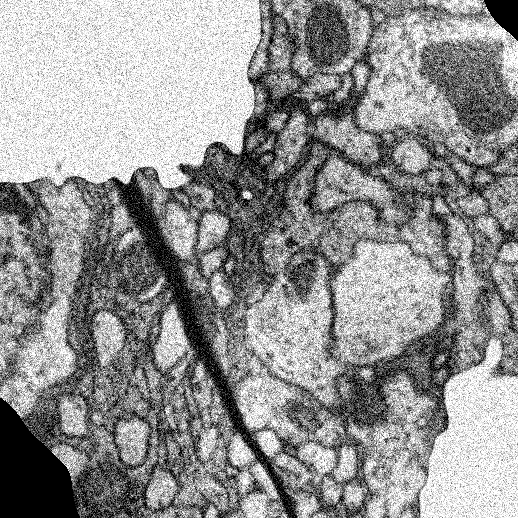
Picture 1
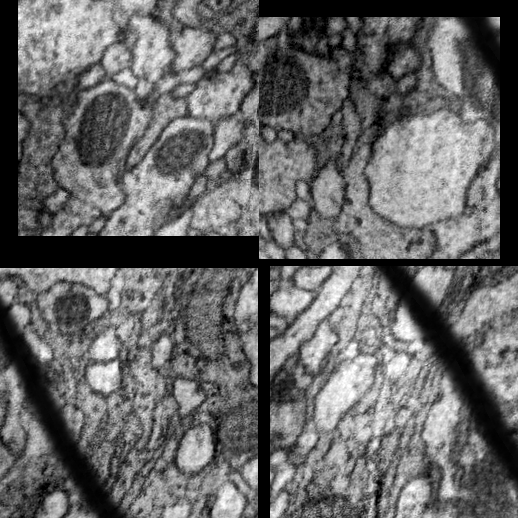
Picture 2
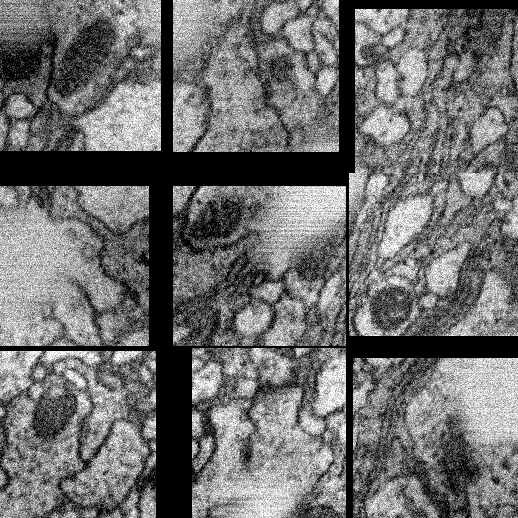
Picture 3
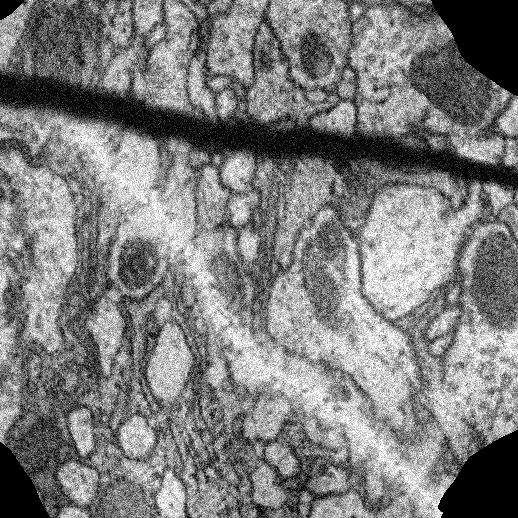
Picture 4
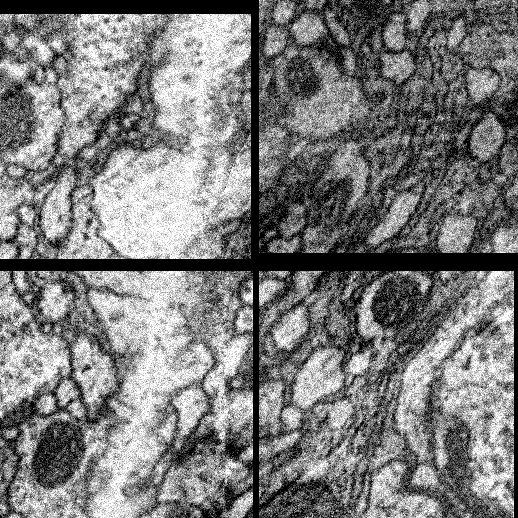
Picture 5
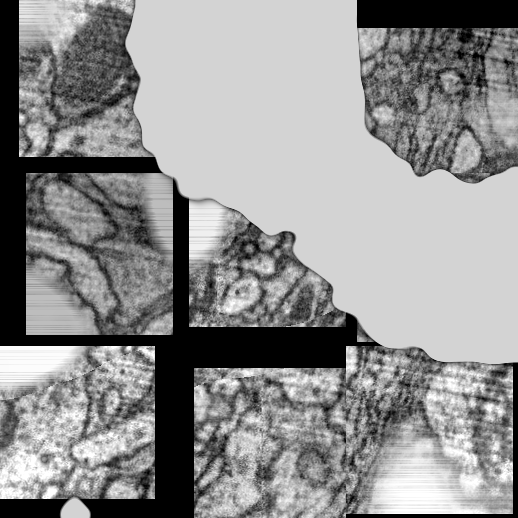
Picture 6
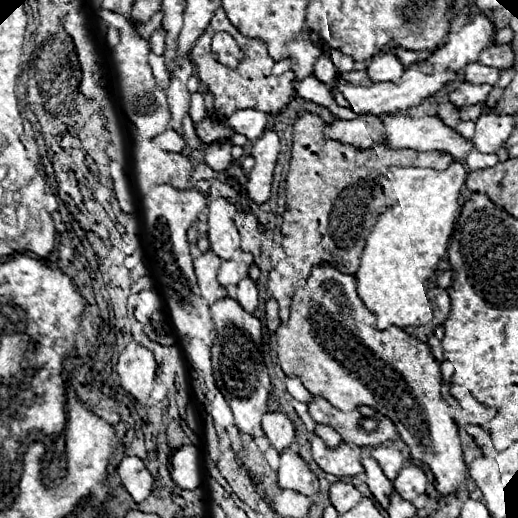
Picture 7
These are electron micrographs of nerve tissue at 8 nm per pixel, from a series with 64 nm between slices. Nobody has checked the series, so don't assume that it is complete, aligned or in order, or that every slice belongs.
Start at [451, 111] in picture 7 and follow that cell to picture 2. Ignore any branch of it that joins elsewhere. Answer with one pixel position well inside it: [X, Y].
[420, 167]

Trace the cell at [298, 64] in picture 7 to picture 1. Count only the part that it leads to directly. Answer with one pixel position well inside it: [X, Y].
[330, 30]

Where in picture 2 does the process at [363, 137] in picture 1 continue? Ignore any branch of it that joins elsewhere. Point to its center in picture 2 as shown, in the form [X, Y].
[152, 57]

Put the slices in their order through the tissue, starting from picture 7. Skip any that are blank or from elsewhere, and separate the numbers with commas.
7, 6, 4, 3, 1, 5, 2

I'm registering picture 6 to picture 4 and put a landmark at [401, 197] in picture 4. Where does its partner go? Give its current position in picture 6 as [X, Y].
[132, 193]

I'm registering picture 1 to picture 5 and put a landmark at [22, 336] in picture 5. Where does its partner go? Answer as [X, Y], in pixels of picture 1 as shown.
[414, 114]

